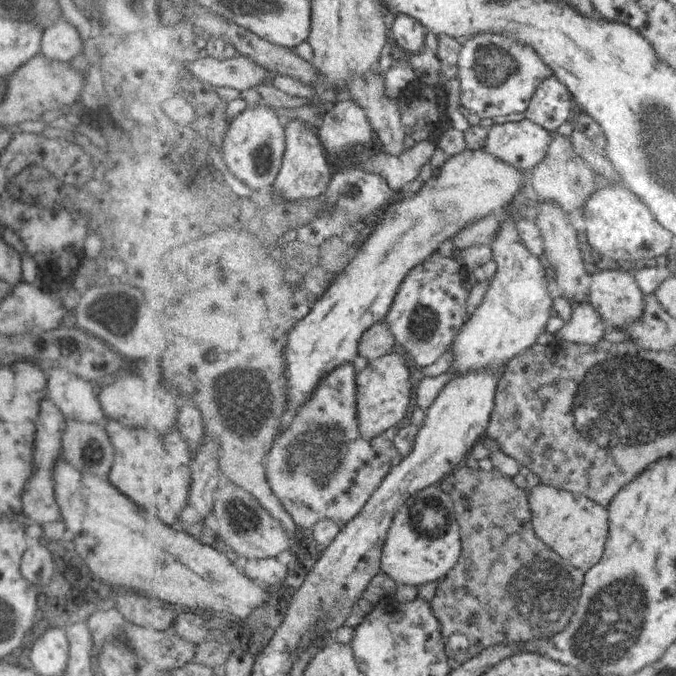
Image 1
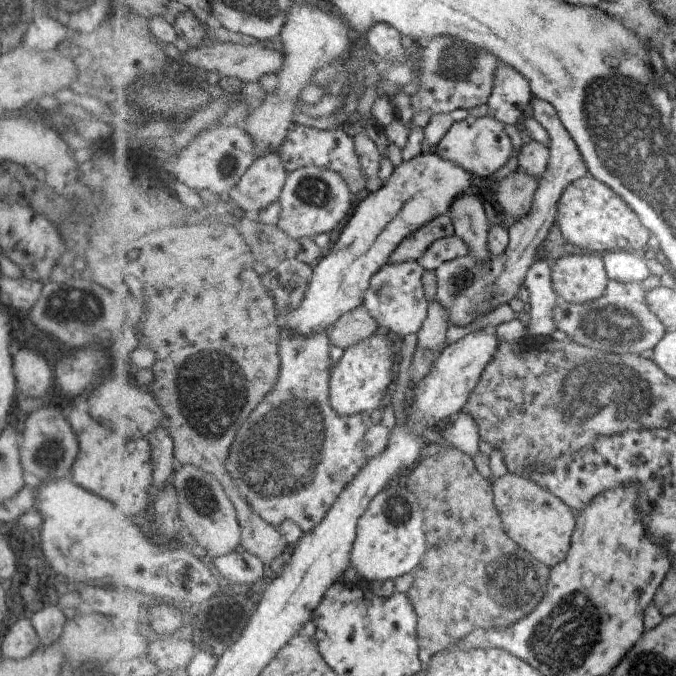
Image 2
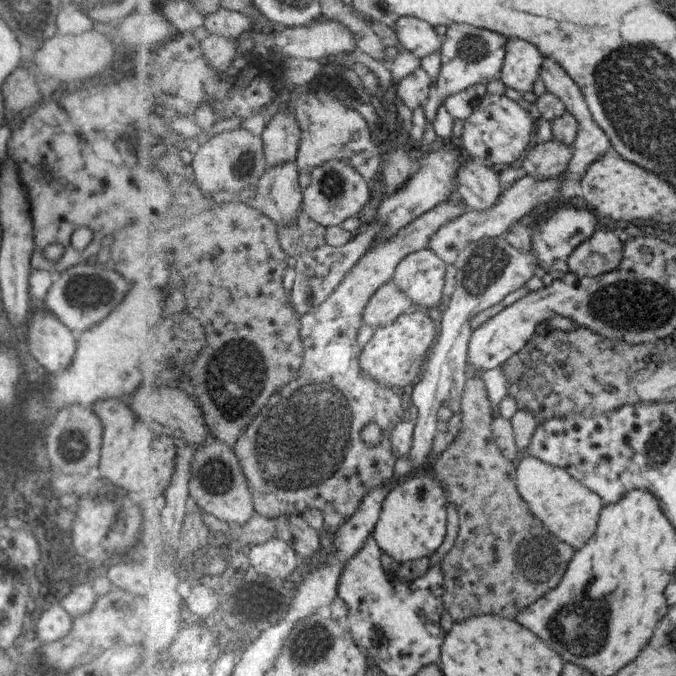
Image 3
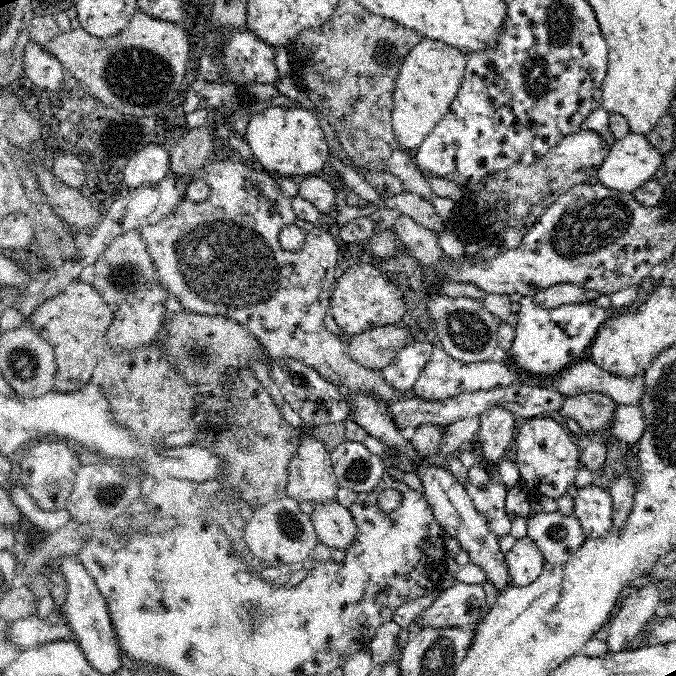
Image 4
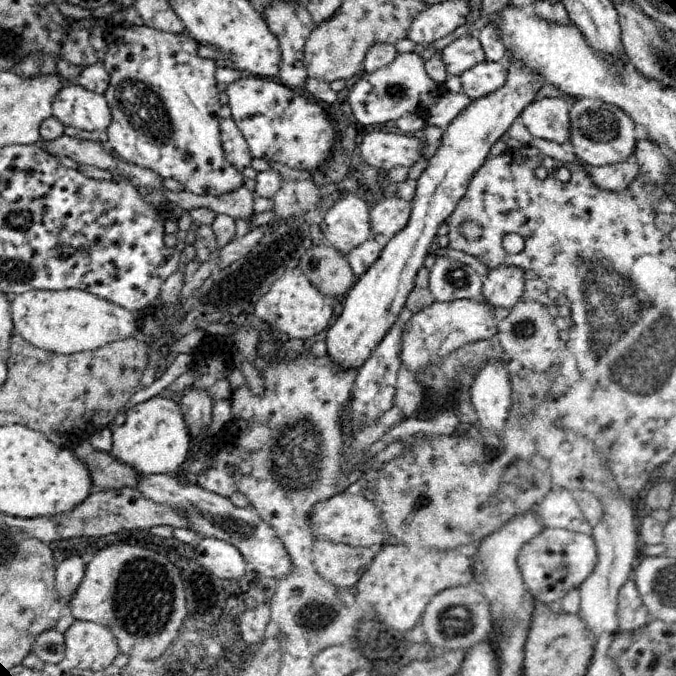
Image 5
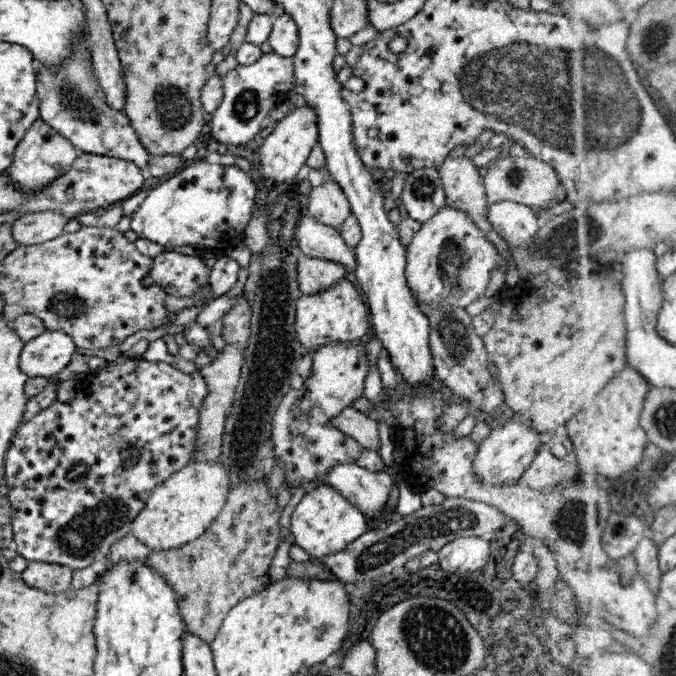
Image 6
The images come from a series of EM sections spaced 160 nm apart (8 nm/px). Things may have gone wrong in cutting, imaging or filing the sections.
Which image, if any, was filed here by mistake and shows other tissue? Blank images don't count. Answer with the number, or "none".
none

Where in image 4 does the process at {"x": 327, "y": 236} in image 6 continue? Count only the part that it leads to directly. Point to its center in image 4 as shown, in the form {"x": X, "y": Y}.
{"x": 441, "y": 377}

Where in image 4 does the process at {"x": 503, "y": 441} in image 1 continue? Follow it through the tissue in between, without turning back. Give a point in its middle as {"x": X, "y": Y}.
{"x": 518, "y": 195}

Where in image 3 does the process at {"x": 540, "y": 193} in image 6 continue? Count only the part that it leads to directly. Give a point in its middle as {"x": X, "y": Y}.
{"x": 235, "y": 159}

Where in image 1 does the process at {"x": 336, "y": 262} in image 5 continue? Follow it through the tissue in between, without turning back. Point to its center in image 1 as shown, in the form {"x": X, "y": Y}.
{"x": 378, "y": 341}

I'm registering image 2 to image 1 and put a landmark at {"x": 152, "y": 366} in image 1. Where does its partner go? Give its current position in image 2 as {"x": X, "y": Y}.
{"x": 120, "y": 359}

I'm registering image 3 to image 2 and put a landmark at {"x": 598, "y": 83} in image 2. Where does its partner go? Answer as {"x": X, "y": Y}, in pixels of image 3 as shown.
{"x": 621, "y": 64}

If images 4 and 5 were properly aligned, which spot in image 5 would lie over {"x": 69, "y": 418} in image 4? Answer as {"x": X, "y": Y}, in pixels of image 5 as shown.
{"x": 489, "y": 557}

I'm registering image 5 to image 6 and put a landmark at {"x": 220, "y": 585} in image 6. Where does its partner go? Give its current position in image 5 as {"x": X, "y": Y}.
{"x": 33, "y": 400}

